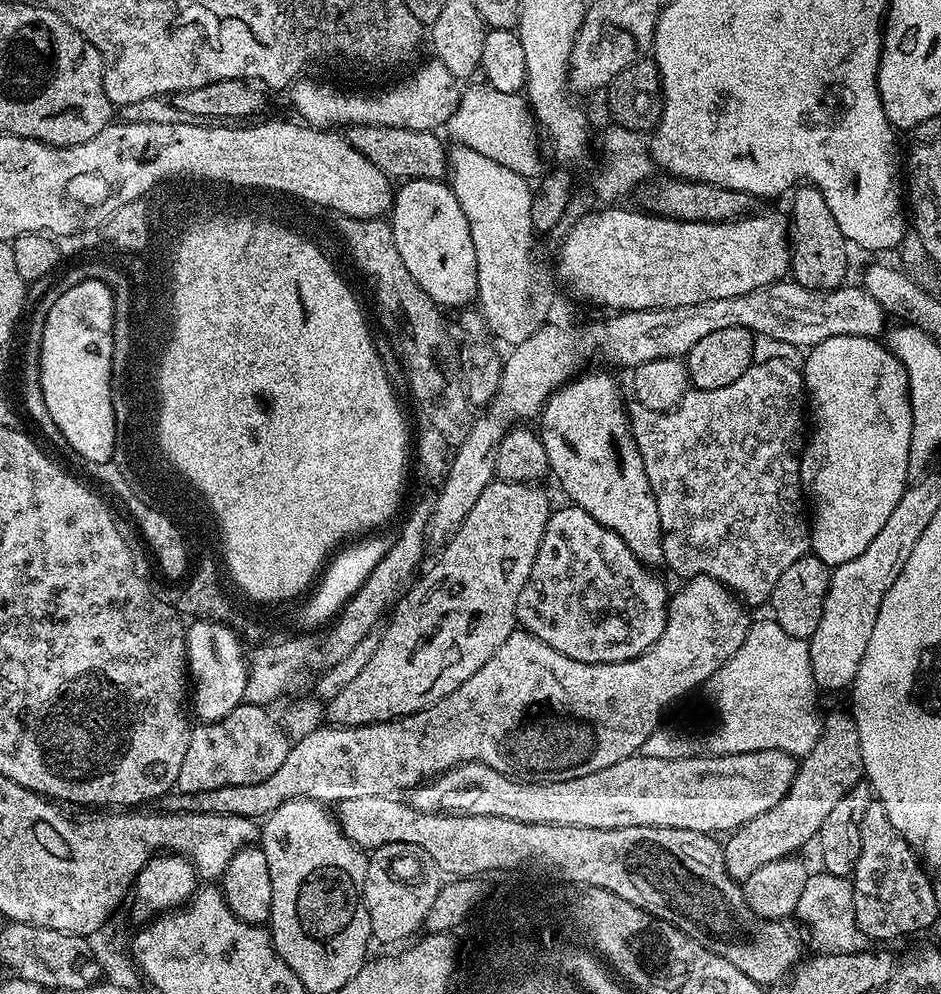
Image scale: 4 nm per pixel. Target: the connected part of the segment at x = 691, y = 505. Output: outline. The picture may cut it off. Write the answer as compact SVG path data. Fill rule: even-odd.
M785 360L753 363L738 378L738 382L730 382L730 386L718 386L718 390L702 390L692 388L680 403L668 412L655 412L635 402L627 405L628 426L632 429L632 437L642 454L642 466L646 466L646 478L650 478L650 486L654 490L654 498L658 502L658 522L662 522L662 552L664 564L680 578L690 576L709 576L725 584L745 605L769 603L778 578L798 558L810 552L810 520L806 515L806 497L800 484L800 453L806 443L806 389L801 369Z

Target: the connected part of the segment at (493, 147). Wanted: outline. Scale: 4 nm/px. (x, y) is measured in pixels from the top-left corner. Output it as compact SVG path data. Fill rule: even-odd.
M488 85L465 88L460 95L457 112L447 122L446 131L457 145L472 148L524 178L535 179L543 171L536 138L538 134L521 93L505 94Z

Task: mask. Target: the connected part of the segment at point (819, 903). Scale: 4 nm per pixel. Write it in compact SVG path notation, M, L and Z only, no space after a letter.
M823 870L811 873L807 880L802 895L798 898L798 906L796 907L795 917L805 926L811 945L817 947L816 950L825 955L832 954L852 954L867 951L870 946L868 936L863 934L861 928L857 924L854 915L853 888L851 881L847 877L832 875Z

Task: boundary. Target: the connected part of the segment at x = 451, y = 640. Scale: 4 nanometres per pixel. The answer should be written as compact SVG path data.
M493 479L491 484L484 487L478 502L474 502L474 510L470 510L470 514L466 514L462 526L458 526L458 530L451 540L443 545L441 552L444 553L437 558L436 565L424 577L421 575L409 587L408 591L396 601L391 609L390 619L383 625L383 628L385 628L384 632L382 628L378 650L374 650L370 662L366 662L365 668L350 681L350 686L346 686L346 690L342 690L342 694L338 694L338 698L327 701L326 720L329 725L357 728L367 724L386 724L400 716L409 716L415 712L426 710L446 694L458 690L458 686L462 686L462 682L466 682L466 678L470 678L470 674L474 674L474 670L482 670L482 666L486 666L486 662L490 662L494 650L498 650L498 646L502 646L502 642L506 642L506 638L510 638L510 634L517 631L516 607L518 606L518 594L522 594L522 586L526 586L526 578L530 578L530 566L534 566L534 558L538 558L538 546L542 546L542 534L546 530L546 522L550 515L548 496L542 489L536 487L540 486L535 483L519 484L518 482L497 479Z

